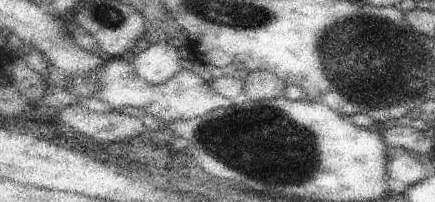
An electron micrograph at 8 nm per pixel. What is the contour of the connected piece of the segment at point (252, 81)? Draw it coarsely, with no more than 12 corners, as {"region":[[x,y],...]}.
{"region":[[251,71],[244,89],[251,101],[276,99],[286,82],[269,71]]}

